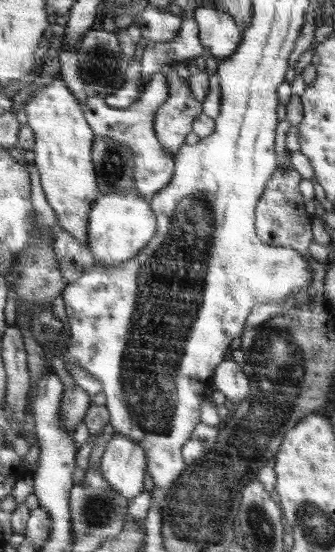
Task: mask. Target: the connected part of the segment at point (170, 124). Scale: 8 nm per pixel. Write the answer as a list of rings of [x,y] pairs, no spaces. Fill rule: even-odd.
[[[169,65],[163,71],[169,81],[169,97],[157,110],[153,129],[164,150],[174,156],[185,144],[193,120],[202,114],[202,103],[193,97],[190,87],[183,83],[185,79],[179,77],[175,65]]]

